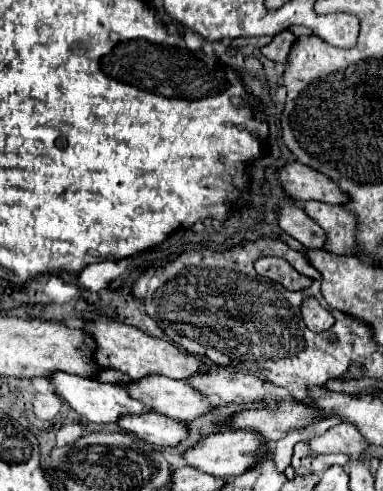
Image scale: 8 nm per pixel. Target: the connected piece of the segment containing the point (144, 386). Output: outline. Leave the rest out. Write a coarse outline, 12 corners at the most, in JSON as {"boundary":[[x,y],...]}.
{"boundary":[[183,380],[121,382],[143,406],[191,422],[213,406]]}

